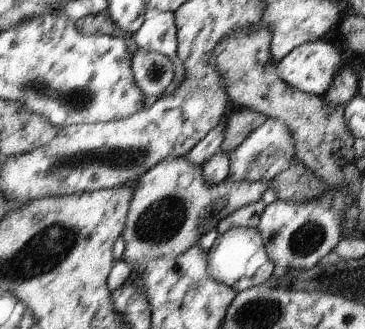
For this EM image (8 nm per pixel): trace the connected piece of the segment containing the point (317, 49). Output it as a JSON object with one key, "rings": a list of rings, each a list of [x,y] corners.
{"rings":[[[319,39],[294,49],[279,62],[277,72],[296,90],[322,96],[345,63],[337,46]]]}

